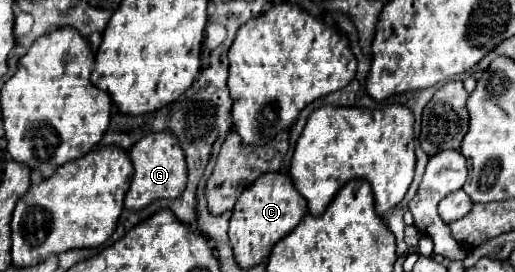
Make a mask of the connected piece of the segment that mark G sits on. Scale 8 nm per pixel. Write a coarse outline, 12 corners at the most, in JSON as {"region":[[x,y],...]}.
{"region":[[171,131],[131,147],[125,195],[137,211],[187,185],[185,155]]}

